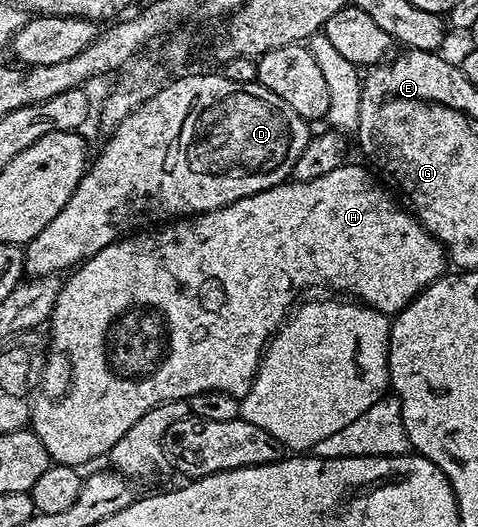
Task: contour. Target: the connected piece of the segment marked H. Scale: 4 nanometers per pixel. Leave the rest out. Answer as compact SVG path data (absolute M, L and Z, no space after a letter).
M345 163L338 167L334 167L334 171L329 171L326 175L321 175L319 179L310 179L309 181L288 179L281 185L272 186L268 190L258 191L257 194L238 199L236 202L232 202L228 206L223 206L218 210L210 210L208 213L198 213L195 216L185 216L173 220L171 223L164 223L159 227L149 228L147 231L133 232L131 235L121 237L119 241L111 241L109 245L102 247L102 251L98 251L86 261L81 261L79 265L75 266L75 268L67 274L66 280L61 287L61 293L57 297L57 302L54 303L50 318L50 326L52 325L52 354L48 357L48 370L44 373L44 382L42 382L41 385L39 382L38 385L38 393L40 389L40 398L38 398L37 401L35 398L30 405L30 428L32 432L38 435L42 447L46 447L49 458L58 465L84 467L87 461L92 461L95 457L102 456L103 453L104 456L111 454L114 443L118 443L118 439L122 439L122 435L126 435L126 431L130 431L130 427L134 427L134 423L138 423L138 419L142 419L142 415L146 415L146 411L150 411L154 407L158 407L167 401L188 401L191 397L199 393L229 393L230 395L243 399L250 391L252 380L256 377L256 372L260 366L260 359L264 355L265 345L272 340L273 333L284 324L290 310L297 304L296 296L298 296L304 288L312 289L315 285L333 285L334 288L341 289L341 291L344 292L341 294L351 295L357 302L366 304L372 309L377 309L377 311L382 314L395 315L401 313L402 310L426 288L426 286L430 283L434 283L439 277L445 276L446 270L450 265L446 256L444 244L434 235L430 235L430 231L426 231L426 227L422 227L420 220L409 212L403 204L401 205L402 206L400 206L399 203L375 181L362 166Z

